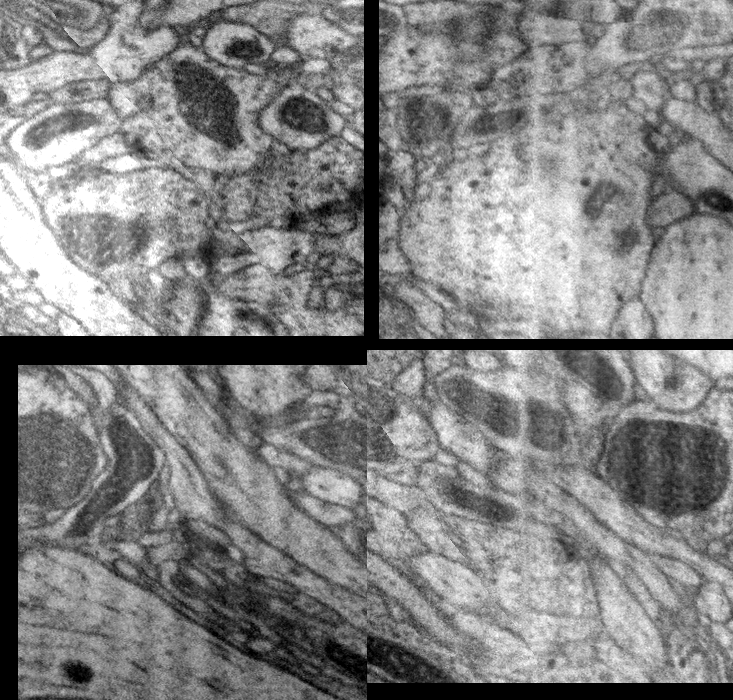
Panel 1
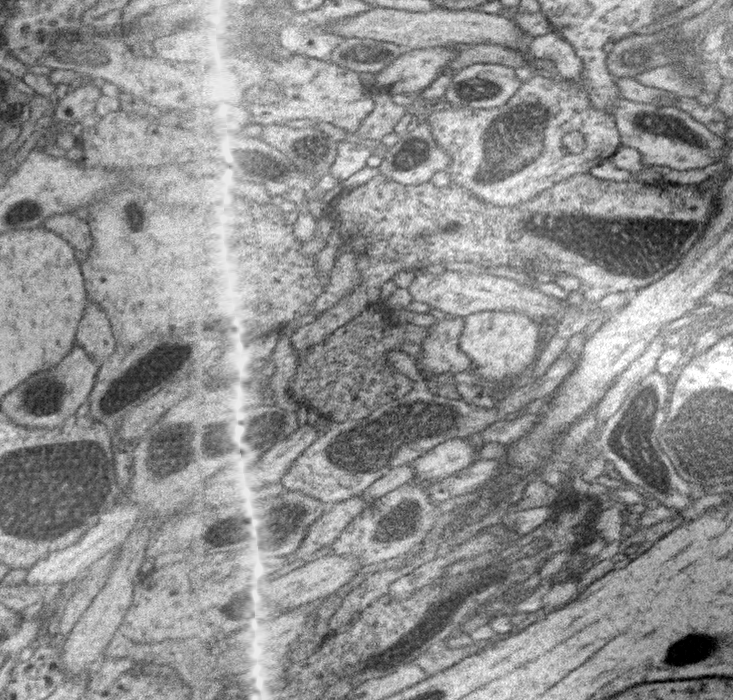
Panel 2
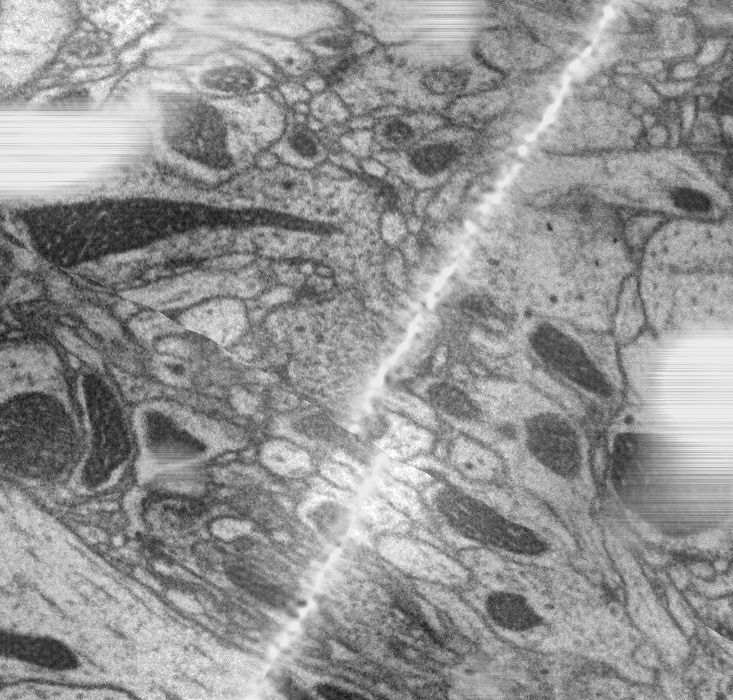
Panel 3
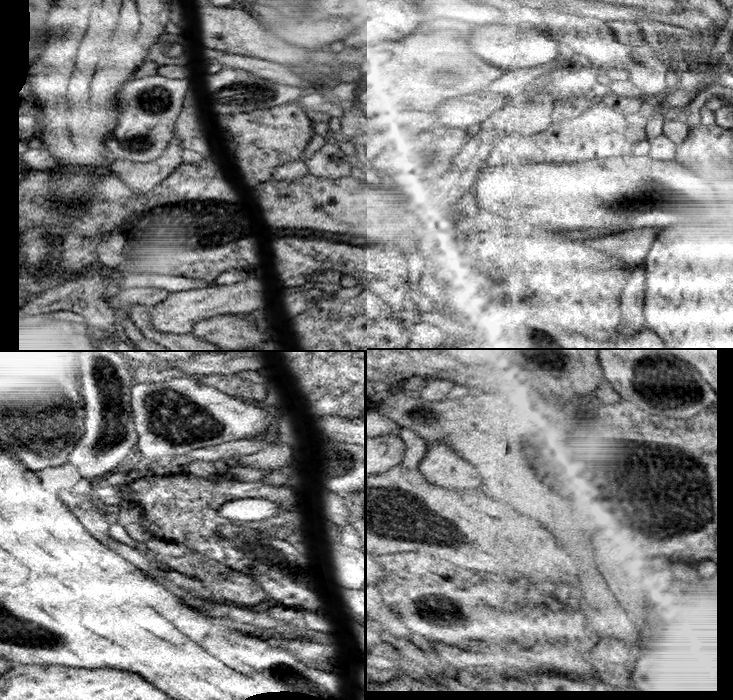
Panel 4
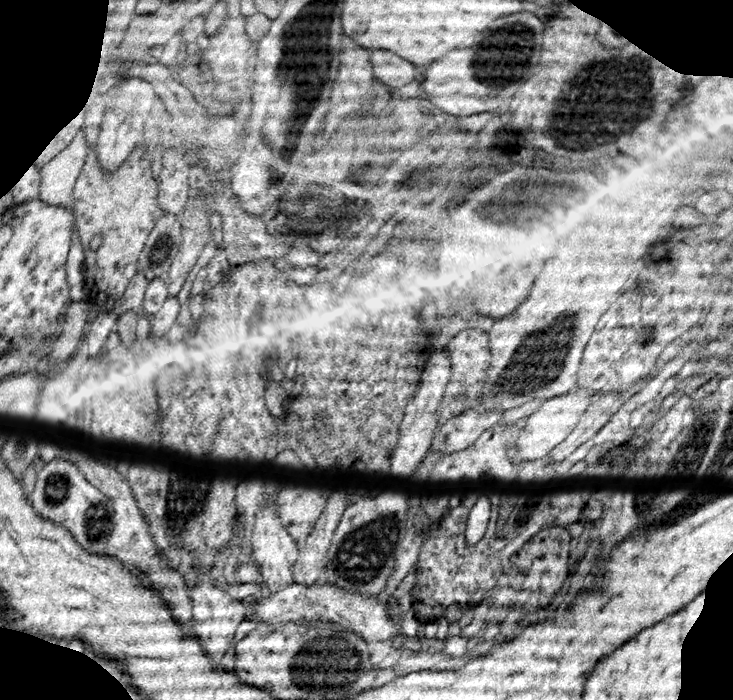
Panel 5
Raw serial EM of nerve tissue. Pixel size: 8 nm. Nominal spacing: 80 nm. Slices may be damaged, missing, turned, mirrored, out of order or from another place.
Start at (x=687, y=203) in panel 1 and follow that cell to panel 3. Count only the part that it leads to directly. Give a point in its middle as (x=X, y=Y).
(x=639, y=229)

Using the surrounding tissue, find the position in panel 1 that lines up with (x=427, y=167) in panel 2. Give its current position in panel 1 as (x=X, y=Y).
(x=291, y=128)

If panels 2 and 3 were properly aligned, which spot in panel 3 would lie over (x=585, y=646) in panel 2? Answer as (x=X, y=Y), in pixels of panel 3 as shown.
(x=161, y=653)

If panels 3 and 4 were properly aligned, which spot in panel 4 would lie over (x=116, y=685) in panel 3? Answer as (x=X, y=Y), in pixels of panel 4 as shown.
(x=121, y=672)

